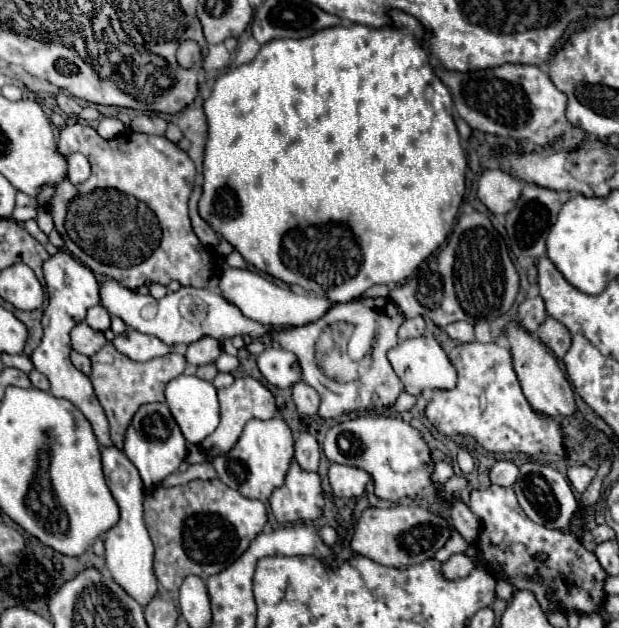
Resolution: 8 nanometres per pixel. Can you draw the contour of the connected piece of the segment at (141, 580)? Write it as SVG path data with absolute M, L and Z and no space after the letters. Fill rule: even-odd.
M106 447L102 451L102 465L104 465L104 475L106 483L120 507L120 521L114 525L106 535L104 535L104 545L106 545L106 565L108 571L112 573L114 581L134 597L140 605L148 605L148 601L156 595L158 585L156 585L156 575L152 567L152 557L154 557L154 545L148 537L144 517L142 517L142 501L144 501L144 483L138 475L138 469L130 463L130 459L118 451L116 447Z

